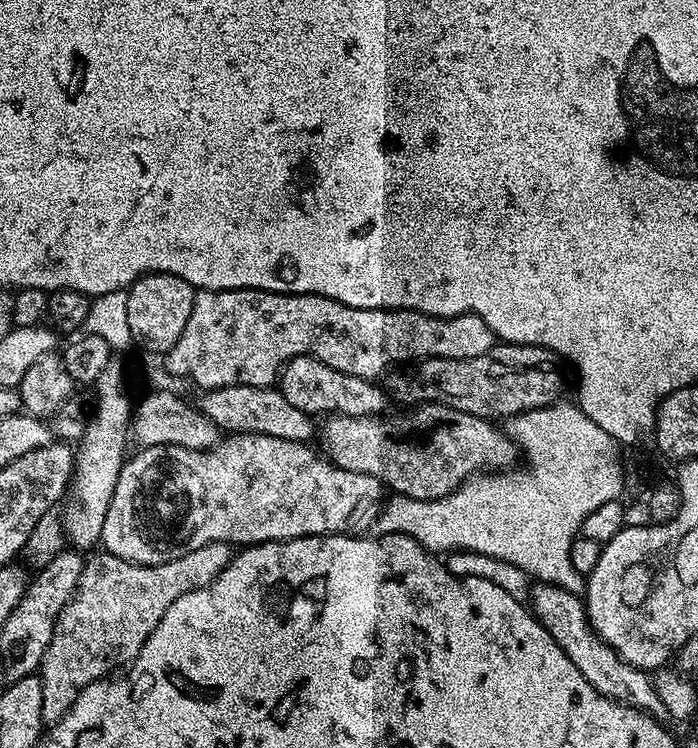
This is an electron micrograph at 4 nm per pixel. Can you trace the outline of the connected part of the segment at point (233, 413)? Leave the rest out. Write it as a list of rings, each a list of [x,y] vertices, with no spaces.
[[[226,386],[210,388],[198,400],[198,407],[216,423],[216,427],[228,434],[237,432],[253,432],[266,434],[283,440],[311,441],[314,436],[314,424],[309,413],[298,410],[298,406],[290,406],[286,398],[275,387],[255,388],[254,386]]]

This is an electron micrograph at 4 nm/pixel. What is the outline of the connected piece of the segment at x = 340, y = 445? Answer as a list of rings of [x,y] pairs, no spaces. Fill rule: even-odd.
[[[417,404],[411,410],[400,410],[397,416],[338,416],[329,415],[324,425],[319,425],[318,440],[323,455],[342,470],[354,474],[366,474],[378,478],[385,489],[398,496],[409,496],[419,500],[442,498],[460,487],[471,476],[484,470],[508,470],[518,460],[518,449],[507,431],[500,432],[495,423],[483,420],[474,414],[454,410],[445,404]]]

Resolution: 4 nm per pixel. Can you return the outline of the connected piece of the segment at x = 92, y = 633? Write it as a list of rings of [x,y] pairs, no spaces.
[[[206,542],[206,546],[165,564],[135,564],[103,550],[93,551],[84,561],[71,602],[58,614],[38,669],[42,682],[40,717],[45,725],[56,724],[86,686],[105,679],[111,668],[135,660],[172,603],[190,590],[206,587],[233,555],[233,545],[222,542]]]

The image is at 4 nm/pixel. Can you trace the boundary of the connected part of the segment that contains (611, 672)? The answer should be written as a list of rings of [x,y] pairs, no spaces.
[[[533,583],[530,588],[530,611],[540,624],[562,646],[566,658],[582,670],[582,678],[594,686],[600,694],[617,700],[620,704],[629,704],[639,712],[646,712],[650,716],[657,718],[665,715],[664,706],[661,698],[658,698],[658,690],[654,690],[652,685],[652,676],[645,669],[636,668],[633,664],[627,664],[621,656],[605,644],[599,636],[596,635],[592,624],[588,620],[588,609],[585,601],[577,593],[560,588],[556,584]]]

